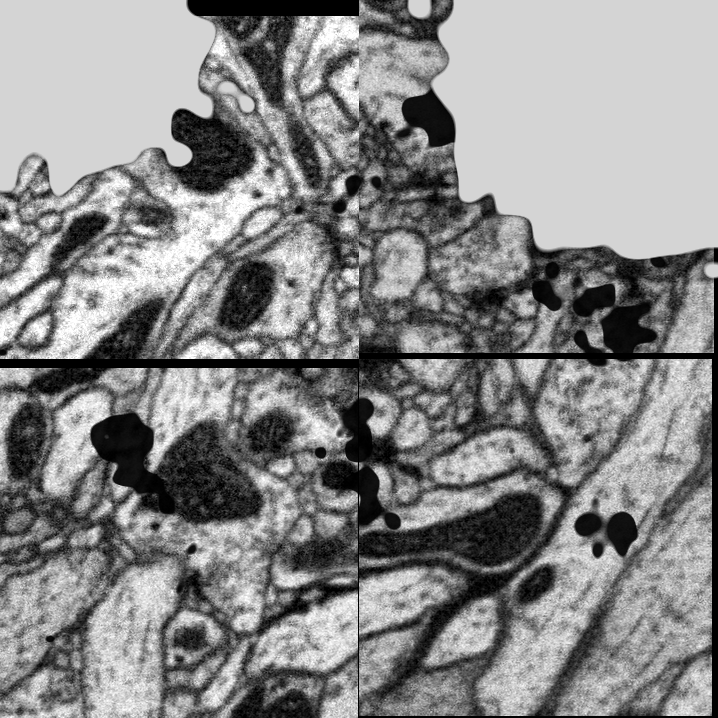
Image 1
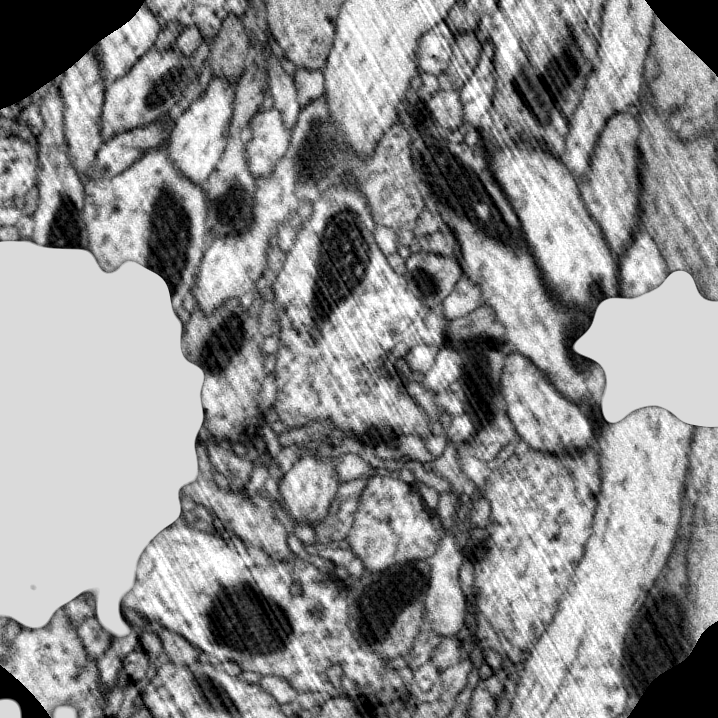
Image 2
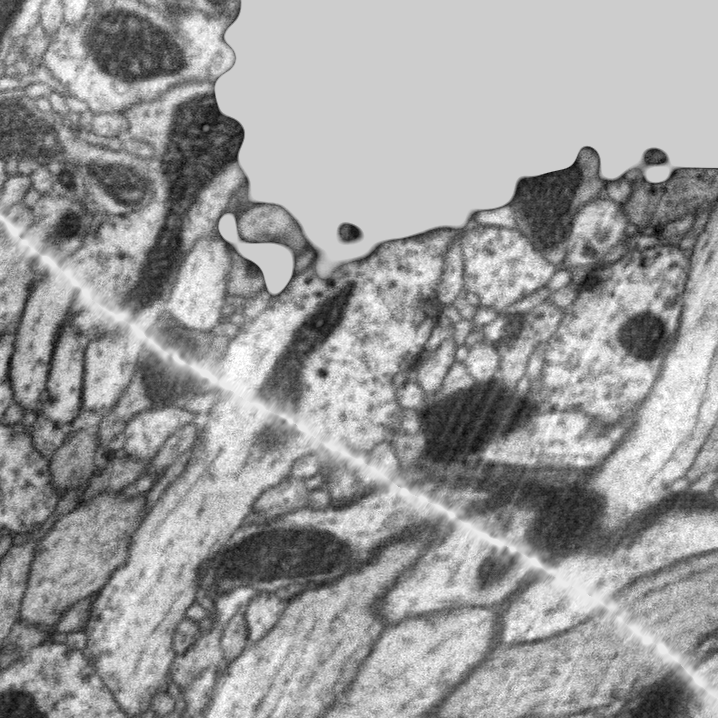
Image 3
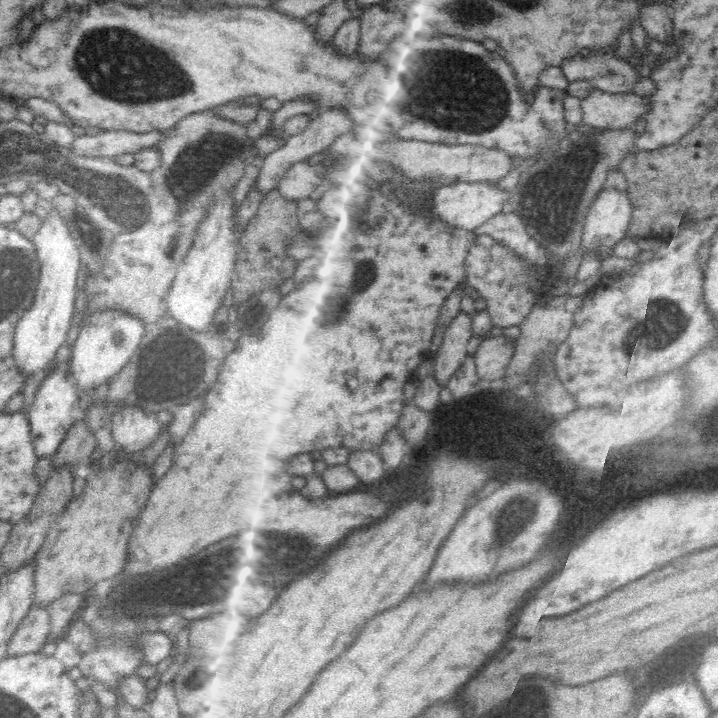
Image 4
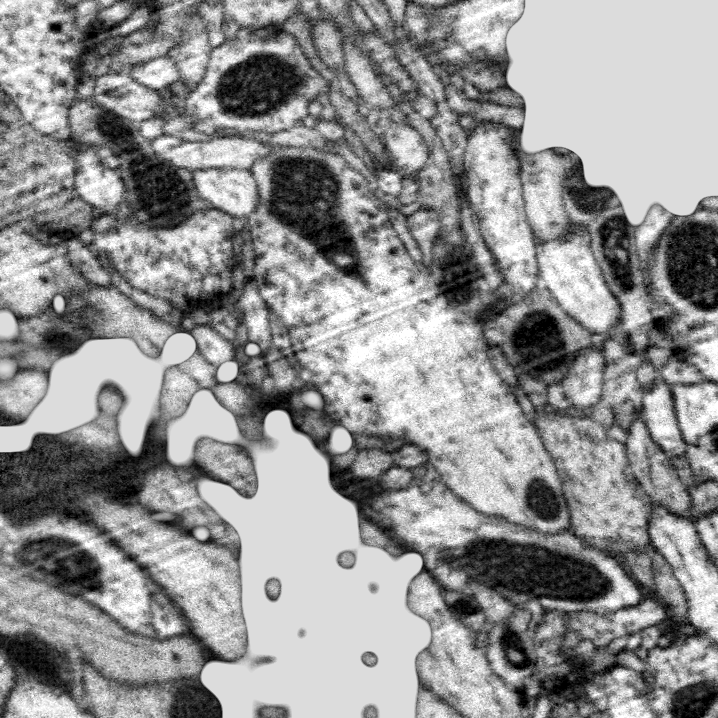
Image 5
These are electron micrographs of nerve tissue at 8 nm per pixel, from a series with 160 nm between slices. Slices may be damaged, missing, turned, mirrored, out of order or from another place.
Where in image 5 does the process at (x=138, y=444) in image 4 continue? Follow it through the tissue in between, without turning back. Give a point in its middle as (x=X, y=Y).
(x=582, y=387)

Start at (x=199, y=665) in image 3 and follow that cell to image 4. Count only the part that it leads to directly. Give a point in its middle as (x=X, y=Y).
(x=208, y=637)

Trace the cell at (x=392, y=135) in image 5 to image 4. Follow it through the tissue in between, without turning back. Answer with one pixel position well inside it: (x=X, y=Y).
(x=298, y=183)

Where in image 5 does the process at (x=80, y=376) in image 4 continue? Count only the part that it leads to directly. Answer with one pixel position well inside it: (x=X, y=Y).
(x=574, y=280)

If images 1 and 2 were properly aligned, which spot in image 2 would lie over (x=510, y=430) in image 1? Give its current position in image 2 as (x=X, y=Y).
(x=521, y=421)

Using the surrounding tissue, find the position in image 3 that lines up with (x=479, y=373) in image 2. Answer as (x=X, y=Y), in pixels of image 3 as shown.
(x=447, y=432)

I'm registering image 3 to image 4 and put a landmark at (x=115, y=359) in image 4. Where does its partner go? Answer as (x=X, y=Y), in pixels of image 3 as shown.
(x=129, y=346)

